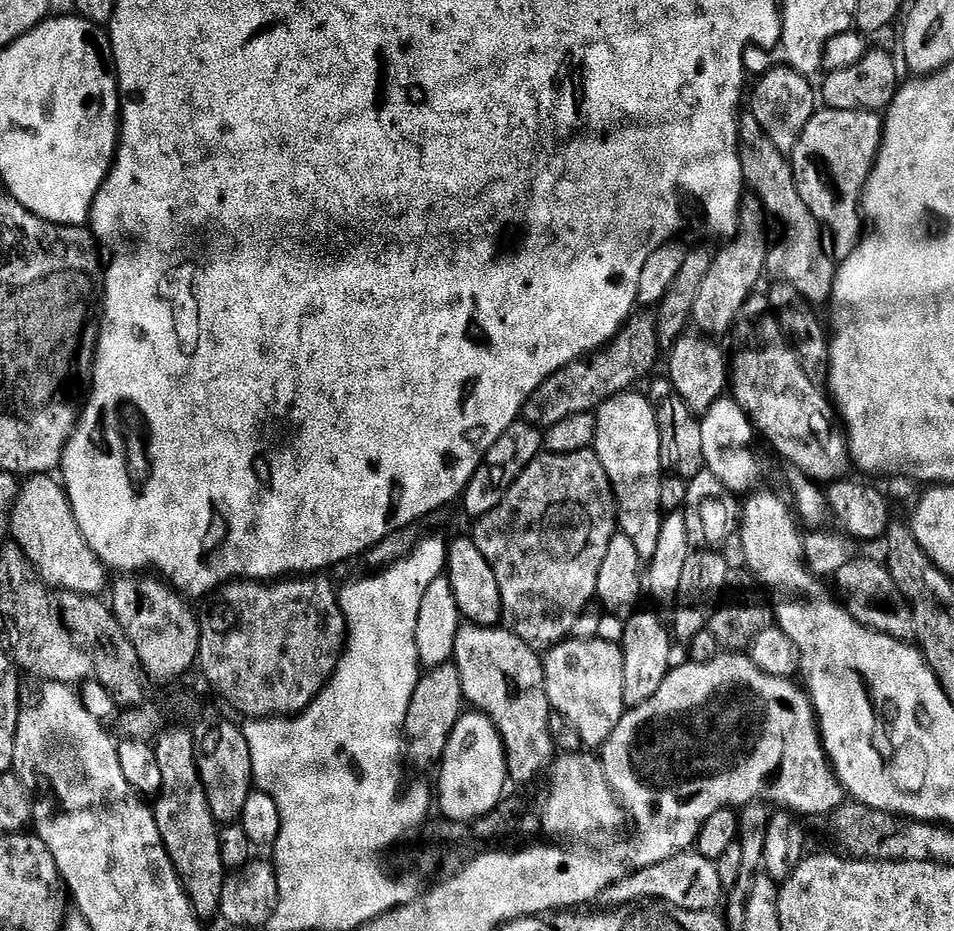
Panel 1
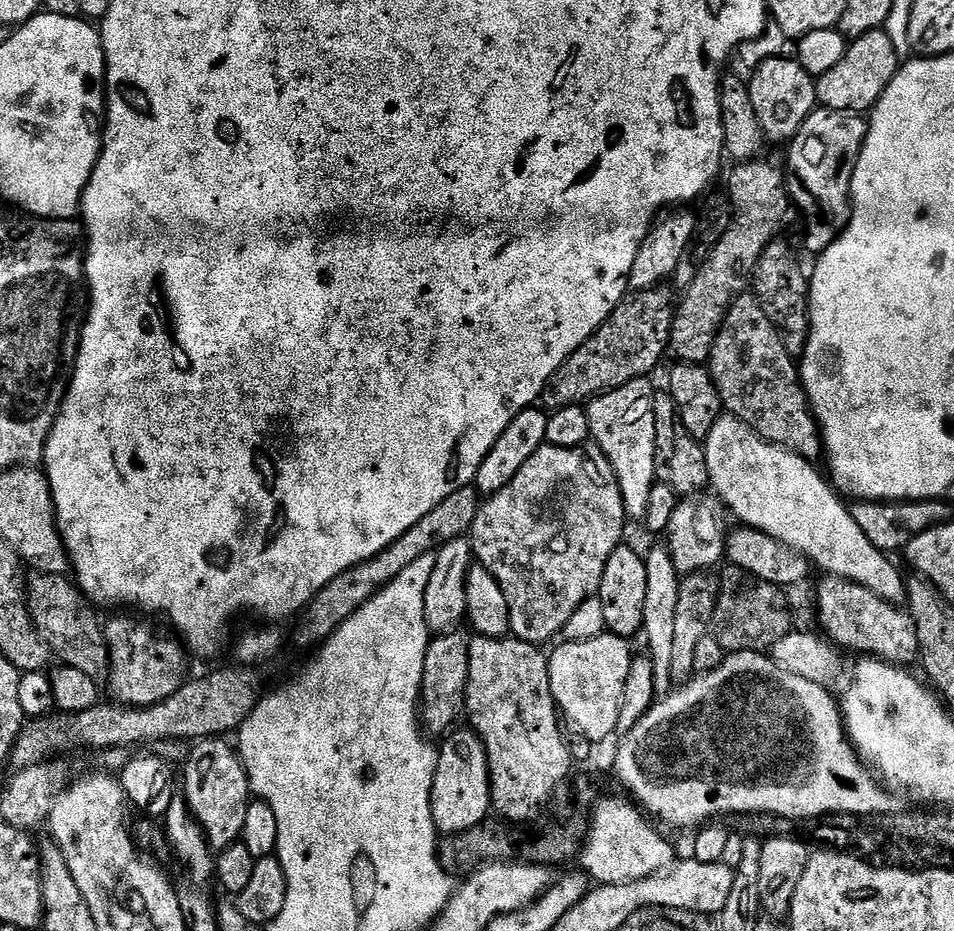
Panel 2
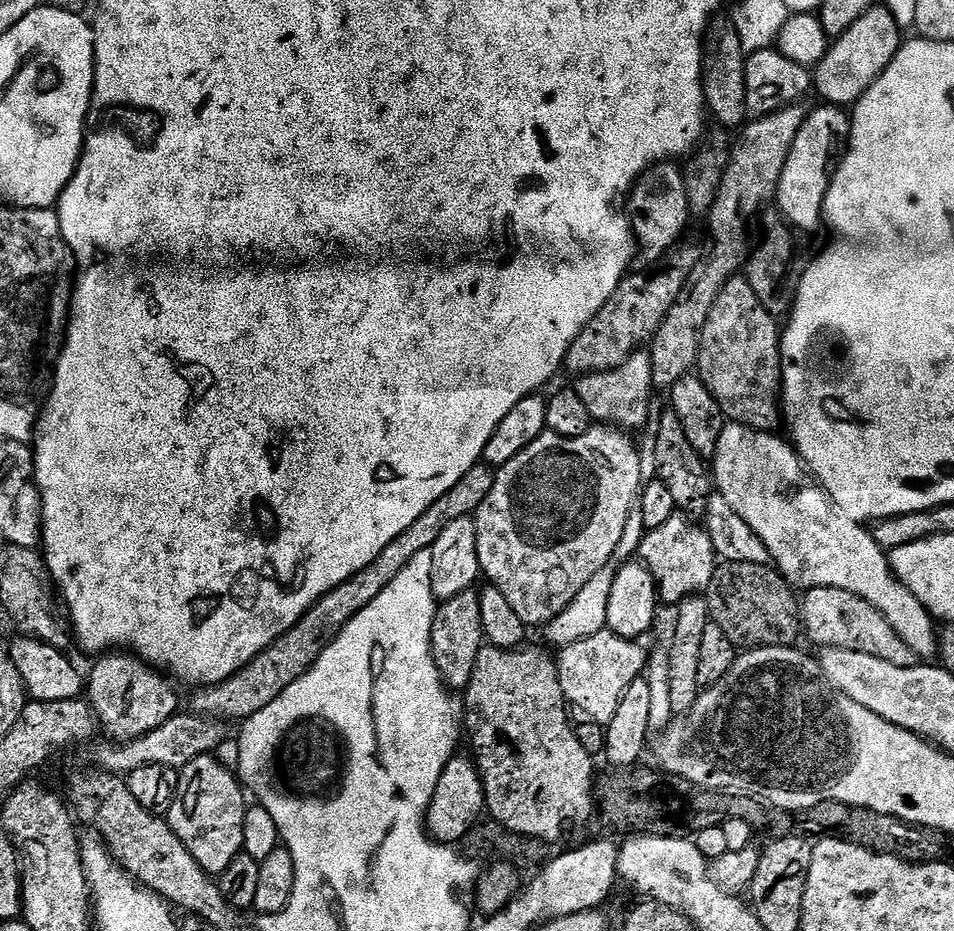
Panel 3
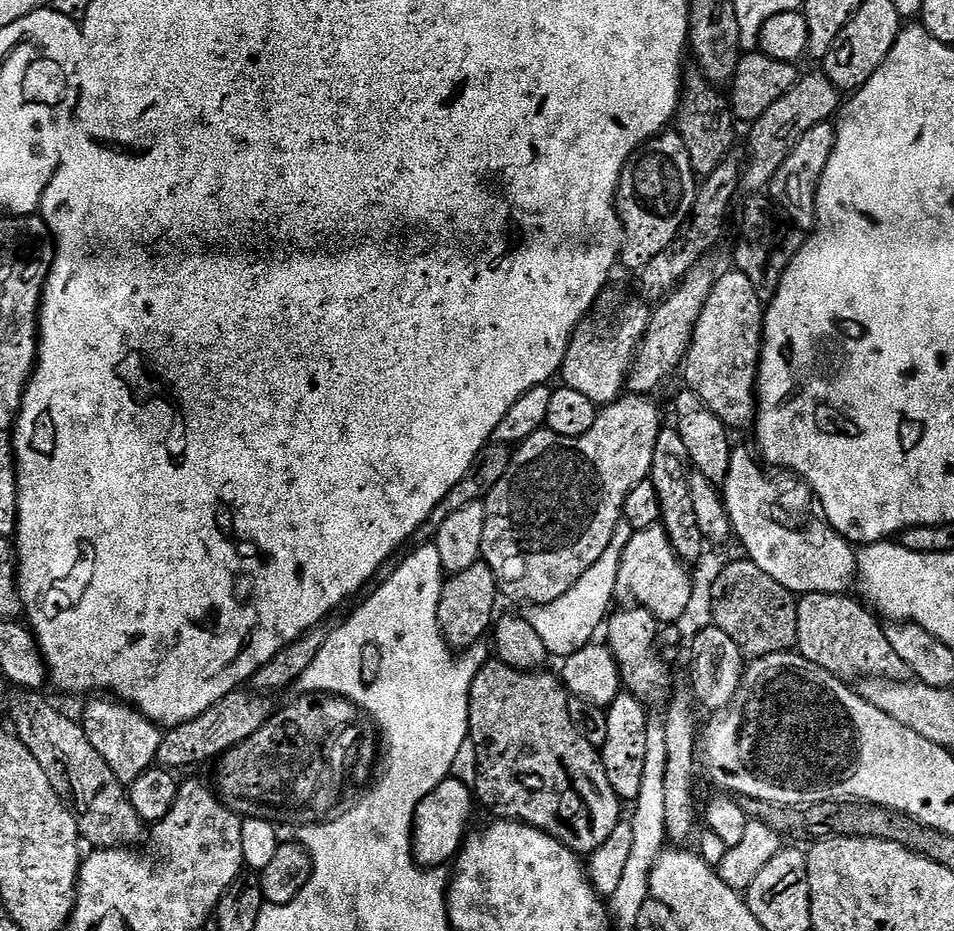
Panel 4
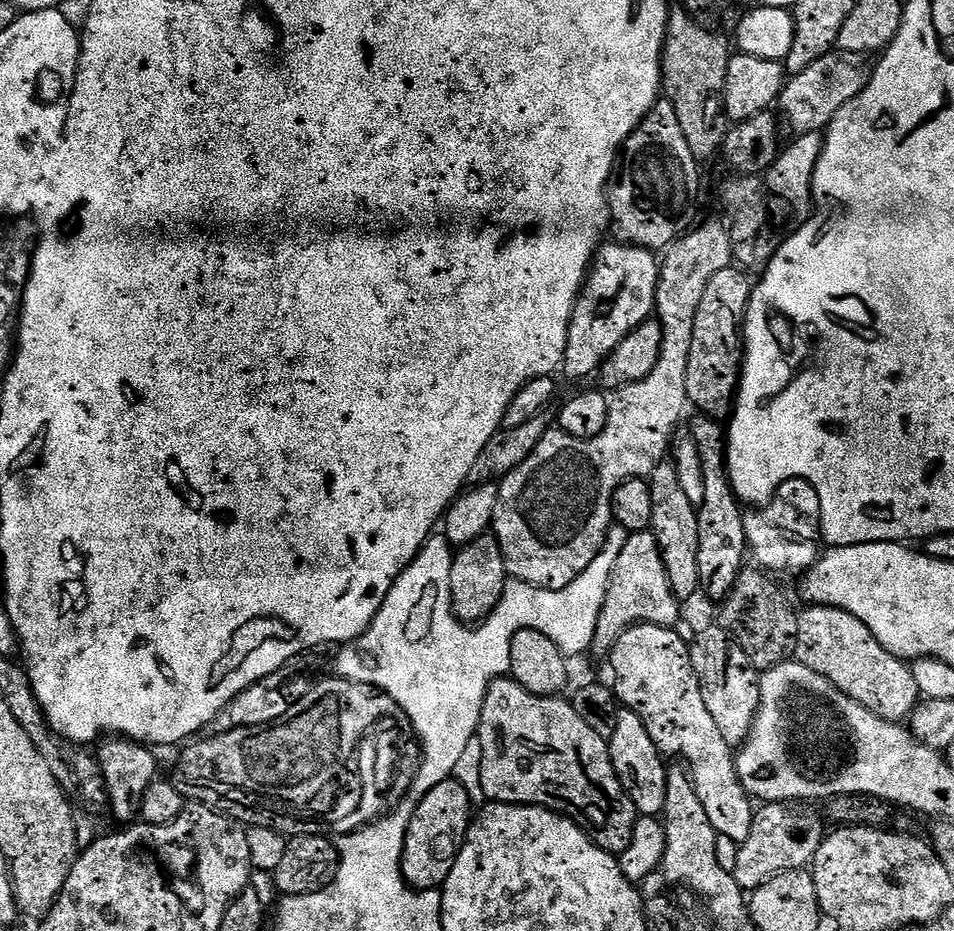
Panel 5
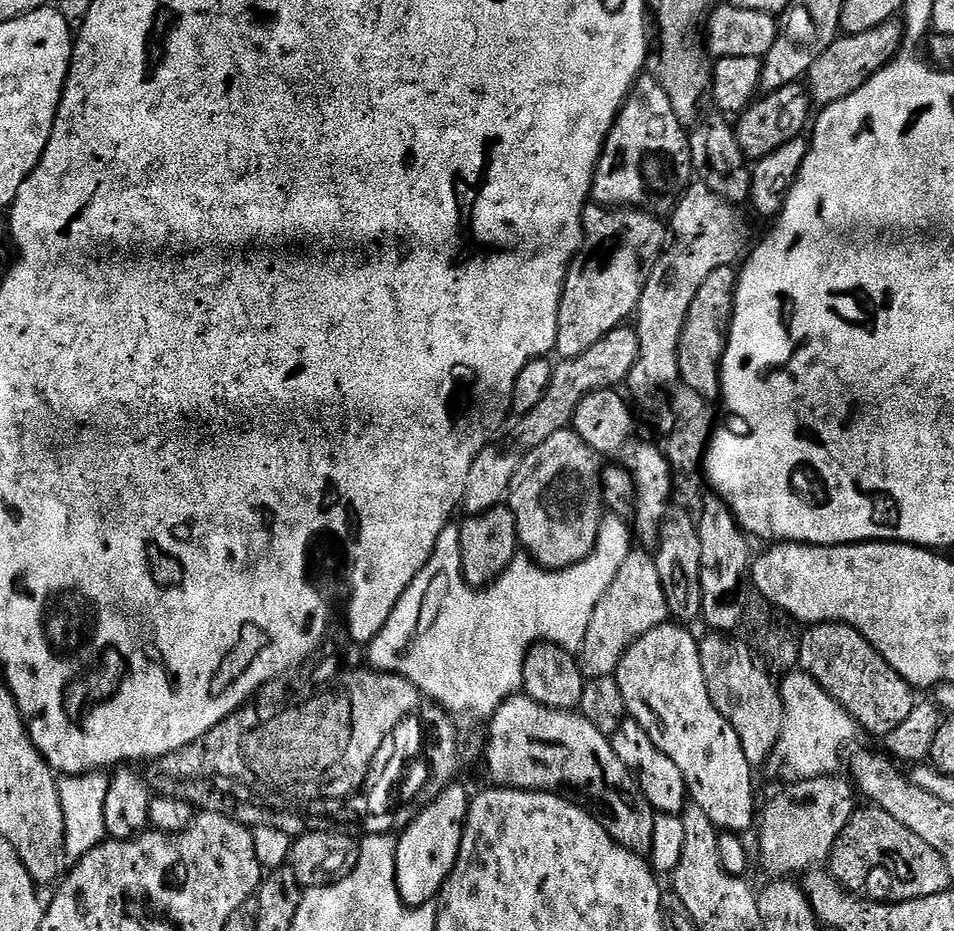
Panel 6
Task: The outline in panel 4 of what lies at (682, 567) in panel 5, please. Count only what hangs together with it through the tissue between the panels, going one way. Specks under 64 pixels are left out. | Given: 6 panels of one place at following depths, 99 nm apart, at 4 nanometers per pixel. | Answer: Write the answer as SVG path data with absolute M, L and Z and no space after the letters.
M661 427L658 442L654 442L654 462L650 473L654 490L658 492L658 506L662 506L660 523L670 538L670 546L674 546L677 558L684 561L685 565L693 566L706 551L706 541L698 526L698 518L694 515L694 506L691 505L689 468L682 434L678 434L675 427Z

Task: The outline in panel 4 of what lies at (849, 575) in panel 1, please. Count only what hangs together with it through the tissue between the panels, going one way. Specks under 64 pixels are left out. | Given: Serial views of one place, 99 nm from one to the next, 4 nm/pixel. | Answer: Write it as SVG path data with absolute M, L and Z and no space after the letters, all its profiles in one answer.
M806 592L799 597L796 648L800 655L814 662L814 666L822 666L822 670L839 676L845 682L856 682L861 678L892 678L895 677L892 676L895 672L903 673L904 663L894 654L890 638L886 638L884 633L885 625L859 599L851 600L850 597L851 595L838 592Z

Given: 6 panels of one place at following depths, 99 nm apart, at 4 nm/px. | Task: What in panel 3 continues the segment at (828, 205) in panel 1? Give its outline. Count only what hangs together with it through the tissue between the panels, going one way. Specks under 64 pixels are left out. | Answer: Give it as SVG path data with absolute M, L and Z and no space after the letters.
M819 106L804 117L802 130L794 138L790 158L782 170L774 201L778 211L786 217L797 233L816 232L822 228L824 203L832 176L844 153L848 151L848 140L852 137L852 121L849 113L840 106Z

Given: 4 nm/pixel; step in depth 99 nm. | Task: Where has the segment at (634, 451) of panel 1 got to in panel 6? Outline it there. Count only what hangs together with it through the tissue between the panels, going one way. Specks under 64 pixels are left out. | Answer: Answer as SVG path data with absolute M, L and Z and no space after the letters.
M595 202L584 210L584 245L572 260L558 306L555 355L573 360L598 338L633 319L642 290L670 240L665 221L642 210L613 210Z

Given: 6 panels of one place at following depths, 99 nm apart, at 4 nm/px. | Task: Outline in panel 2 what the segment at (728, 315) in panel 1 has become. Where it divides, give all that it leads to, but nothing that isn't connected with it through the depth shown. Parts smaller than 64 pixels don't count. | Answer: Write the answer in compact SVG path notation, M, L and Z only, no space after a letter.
M764 159L737 163L736 169L728 176L726 200L731 209L731 228L701 265L693 284L683 289L678 300L668 346L671 355L676 355L679 363L704 364L707 361L728 307L745 295L758 258L766 246L770 246L770 242L781 235L780 223L790 209L786 172L783 167L776 168L774 161Z

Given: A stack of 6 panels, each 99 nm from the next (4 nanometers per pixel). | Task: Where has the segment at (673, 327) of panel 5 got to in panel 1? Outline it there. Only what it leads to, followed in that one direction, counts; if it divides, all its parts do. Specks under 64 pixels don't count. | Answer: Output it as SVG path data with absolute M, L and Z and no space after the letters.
M578 450L574 454L554 454L545 451L536 456L534 462L530 462L530 466L526 466L526 470L522 470L522 474L516 479L514 486L510 486L510 490L506 490L506 498L502 498L502 502L498 506L494 506L494 510L490 510L490 514L479 517L473 524L476 525L470 529L470 535L474 546L478 546L478 550L482 550L486 562L490 562L490 570L494 570L494 578L498 578L498 590L502 594L502 610L504 611L503 627L518 634L518 638L522 638L522 642L526 642L526 646L537 650L553 648L556 644L569 639L578 618L591 605L588 603L596 600L598 570L602 570L606 550L610 550L610 538L614 538L618 534L616 496L612 492L610 478L606 478L606 470L602 470L602 462L598 462L595 451Z

